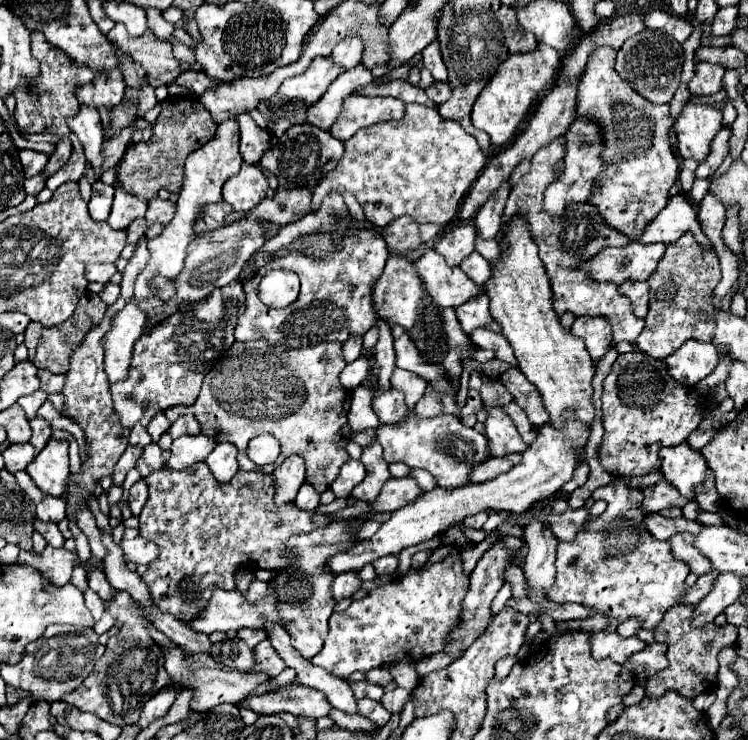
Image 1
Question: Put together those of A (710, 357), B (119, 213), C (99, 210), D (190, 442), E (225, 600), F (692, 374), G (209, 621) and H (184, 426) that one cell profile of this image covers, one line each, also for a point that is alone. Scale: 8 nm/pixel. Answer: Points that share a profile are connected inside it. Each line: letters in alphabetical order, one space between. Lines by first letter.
A F
B
C
D
E G
H

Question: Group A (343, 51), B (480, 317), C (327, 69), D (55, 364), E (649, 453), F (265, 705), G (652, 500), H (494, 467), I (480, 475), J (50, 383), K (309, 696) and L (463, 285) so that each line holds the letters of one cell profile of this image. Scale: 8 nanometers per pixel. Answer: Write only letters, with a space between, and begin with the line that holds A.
A
B
C
D
E
F K
G
H I
J
L

